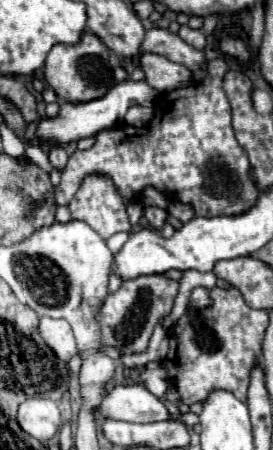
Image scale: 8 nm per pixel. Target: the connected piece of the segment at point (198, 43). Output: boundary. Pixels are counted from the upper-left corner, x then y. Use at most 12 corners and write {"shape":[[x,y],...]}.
{"shape":[[182,25],[178,35],[196,49],[206,47],[206,35]]}

